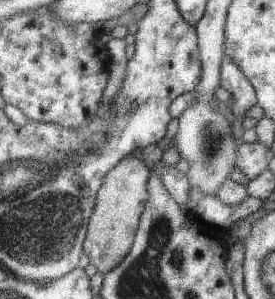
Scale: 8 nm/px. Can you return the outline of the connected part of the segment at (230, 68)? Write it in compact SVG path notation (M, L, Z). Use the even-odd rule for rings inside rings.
M228 56L224 58L220 81L221 86L234 96L231 112L236 119L244 119L244 112L257 104L257 97L248 78L238 64Z

